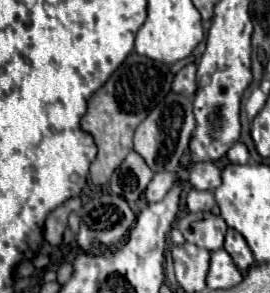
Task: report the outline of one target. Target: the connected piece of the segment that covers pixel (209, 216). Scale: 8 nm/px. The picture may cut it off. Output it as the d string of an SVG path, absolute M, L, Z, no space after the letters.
M187 212L177 220L179 232L187 242L207 248L209 252L223 248L227 224L213 212Z

